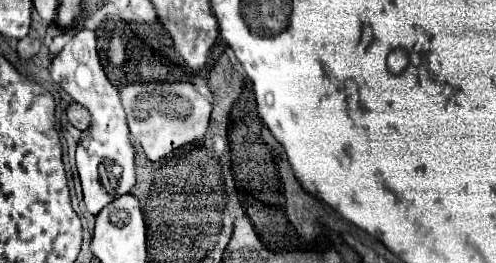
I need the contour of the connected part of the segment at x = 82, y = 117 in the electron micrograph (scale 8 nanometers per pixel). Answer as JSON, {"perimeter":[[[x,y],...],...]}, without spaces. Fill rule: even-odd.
{"perimeter":[[[71,103],[69,109],[67,109],[67,117],[69,117],[69,123],[81,131],[85,131],[89,125],[91,125],[91,115],[89,111],[79,105],[79,103]]]}

